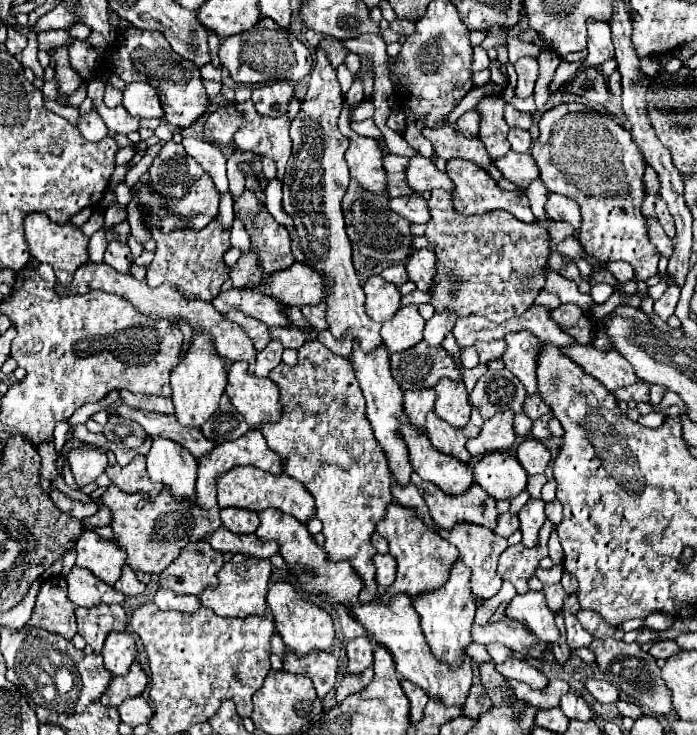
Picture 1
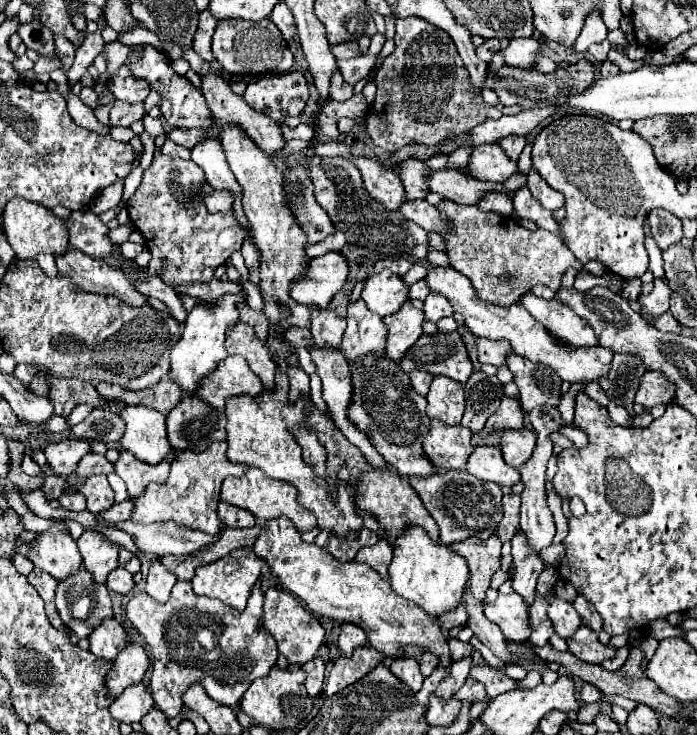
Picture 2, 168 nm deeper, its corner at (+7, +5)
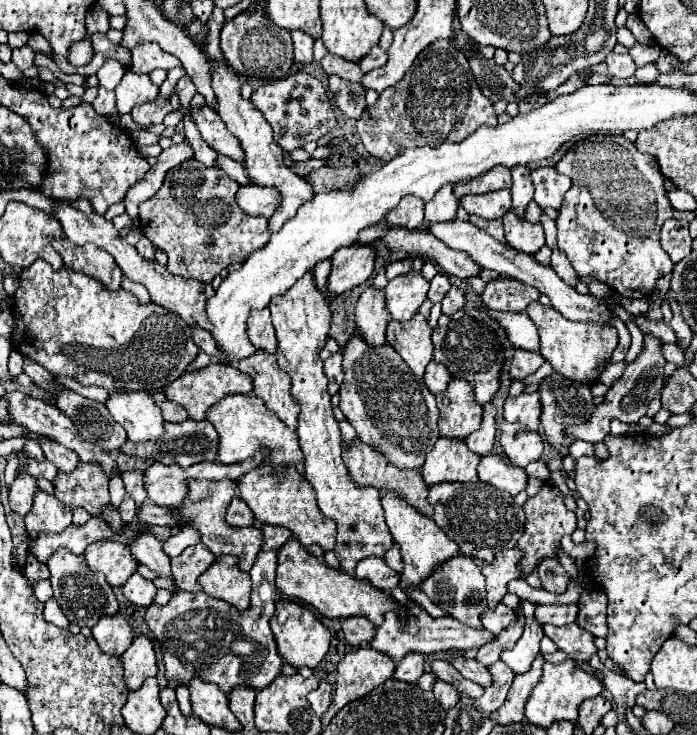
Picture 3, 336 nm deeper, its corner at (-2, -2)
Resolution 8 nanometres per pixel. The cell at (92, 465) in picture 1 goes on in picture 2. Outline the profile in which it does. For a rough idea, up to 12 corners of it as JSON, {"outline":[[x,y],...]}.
{"outline":[[85,440],[49,442],[43,452],[57,474],[75,472]]}

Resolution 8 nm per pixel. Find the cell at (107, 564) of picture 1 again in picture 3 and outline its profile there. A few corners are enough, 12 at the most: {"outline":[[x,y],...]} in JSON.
{"outline":[[96,541],[86,547],[86,563],[122,587],[136,571],[126,545]]}

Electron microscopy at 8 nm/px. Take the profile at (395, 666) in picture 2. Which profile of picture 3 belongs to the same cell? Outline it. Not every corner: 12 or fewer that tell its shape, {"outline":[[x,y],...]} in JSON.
{"outline":[[408,653],[394,677],[412,685],[424,675],[424,655]]}

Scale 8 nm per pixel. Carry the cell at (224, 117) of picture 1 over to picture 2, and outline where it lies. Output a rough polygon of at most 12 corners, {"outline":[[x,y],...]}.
{"outline":[[173,128],[169,140],[179,146],[193,148],[203,132]]}

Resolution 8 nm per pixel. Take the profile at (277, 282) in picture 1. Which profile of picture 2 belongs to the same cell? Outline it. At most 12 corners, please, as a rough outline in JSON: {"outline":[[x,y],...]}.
{"outline":[[347,258],[311,260],[307,280],[291,288],[303,304],[327,308],[347,278]]}

